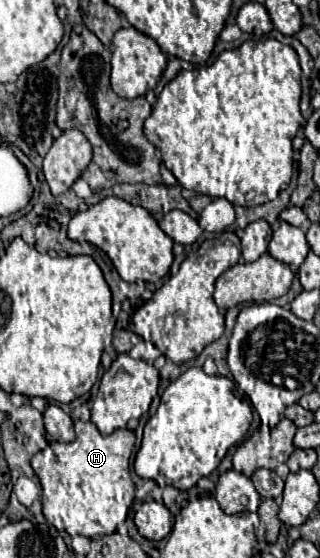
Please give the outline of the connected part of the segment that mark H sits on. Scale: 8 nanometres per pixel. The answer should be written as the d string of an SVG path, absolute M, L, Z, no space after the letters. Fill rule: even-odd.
M76 423L76 439L72 443L50 443L46 449L32 457L32 469L42 485L42 511L44 517L68 535L84 535L88 539L104 537L116 531L126 521L130 505L134 501L134 481L130 477L130 455L134 449L134 433L130 429L118 429L110 435L100 435L94 423Z

